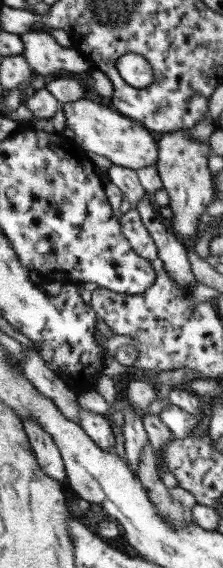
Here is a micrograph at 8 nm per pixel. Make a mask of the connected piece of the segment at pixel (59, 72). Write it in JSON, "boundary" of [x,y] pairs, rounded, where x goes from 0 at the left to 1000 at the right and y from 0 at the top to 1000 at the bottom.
{"boundary":[[[175,49],[94,62],[108,77],[99,95],[184,134],[318,134],[417,123],[417,116],[363,92],[323,83],[283,83],[206,55]]]}

